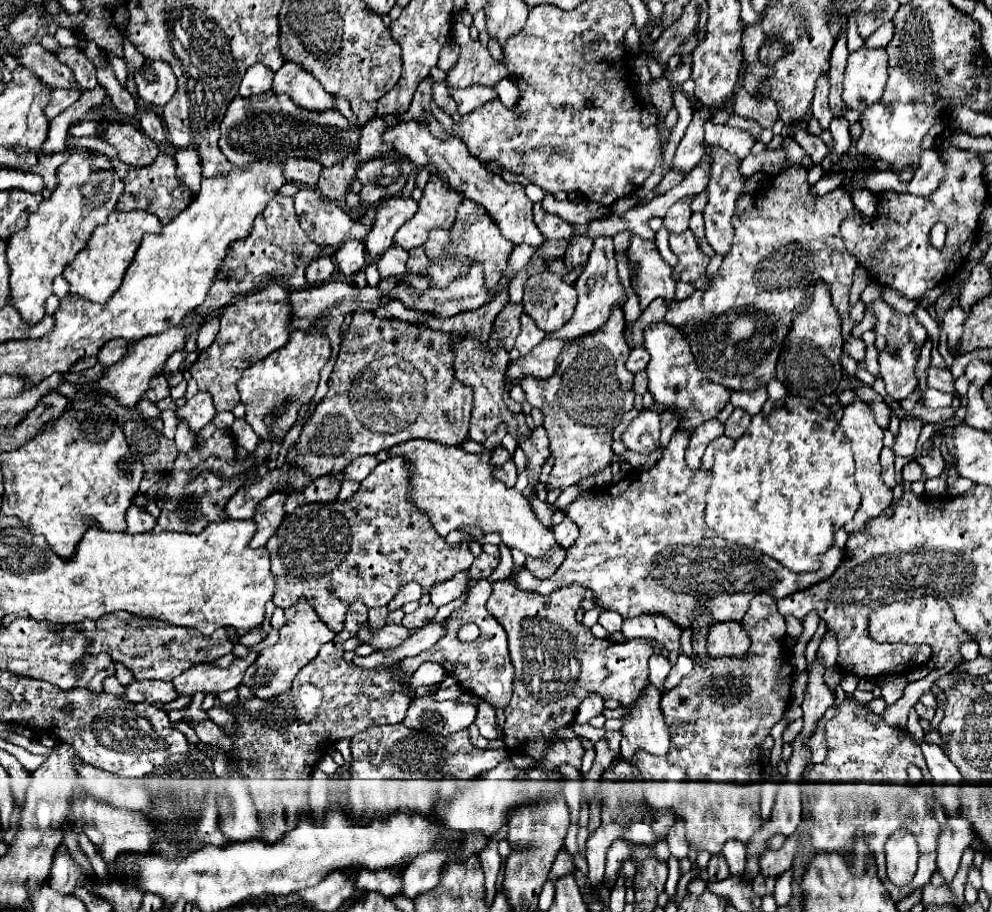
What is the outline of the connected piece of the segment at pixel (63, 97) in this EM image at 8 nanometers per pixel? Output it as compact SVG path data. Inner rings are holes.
M52 89L48 105L44 107L44 115L48 119L54 119L58 113L62 113L74 101L78 101L78 97L80 97L80 91L76 89Z

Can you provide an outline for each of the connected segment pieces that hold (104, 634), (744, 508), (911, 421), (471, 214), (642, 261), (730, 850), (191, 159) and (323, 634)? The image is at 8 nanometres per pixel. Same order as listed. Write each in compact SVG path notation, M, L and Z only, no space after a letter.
M108 613L108 617L100 617L96 621L82 621L76 625L92 645L88 653L108 653L114 661L124 663L136 679L162 679L172 681L178 673L196 663L212 663L214 659L232 651L232 641L228 633L232 627L220 627L210 637L208 635L192 635L188 627L176 627L168 621L154 617L138 617L134 613Z
M786 397L786 399L780 399L780 401L772 401L768 399L762 407L762 411L758 415L752 417L752 423L748 425L748 429L744 431L744 435L740 439L736 439L734 447L730 451L716 451L714 453L714 467L712 467L712 485L708 489L708 505L706 505L706 523L710 525L710 529L714 529L720 537L736 543L736 545L744 545L748 549L754 549L754 551L760 551L776 561L780 561L784 567L792 569L794 573L806 573L806 571L812 571L812 569L818 569L820 567L820 555L826 553L826 549L832 547L832 541L834 541L834 533L846 525L858 505L860 505L860 491L856 487L856 481L854 481L854 457L852 457L852 449L850 449L850 441L848 437L842 433L838 421L834 419L834 413L830 407L826 407L824 403L820 401L812 401L812 399L806 399L806 397Z
M909 418L901 421L898 436L895 438L893 450L896 456L911 457L916 450L916 443L924 421L920 418Z
M462 199L460 207L458 207L456 223L450 229L450 233L452 233L452 245L448 251L452 257L448 261L430 261L430 265L426 269L426 273L432 277L430 285L446 287L452 279L464 275L474 261L484 263L484 273L488 273L488 285L496 285L496 281L500 279L500 273L504 271L504 261L510 257L510 253L514 249L514 243L502 237L498 223L486 213L486 209L482 209L480 205L476 205L470 199Z
M632 235L630 247L624 255L628 257L630 265L634 265L630 269L630 279L642 309L648 307L656 297L674 301L676 281L672 277L672 267L660 257L654 241Z
M728 841L728 843L724 845L722 855L726 857L732 875L744 873L744 869L746 869L746 845L744 845L742 841L740 841L740 843L738 843L738 841Z
M190 145L188 149L176 151L174 159L176 159L176 175L178 175L178 179L192 191L192 195L196 195L200 191L202 173L200 173L200 157L196 157L194 145Z
M300 599L296 605L288 607L284 613L286 613L288 621L280 627L278 643L260 651L258 659L246 669L246 675L242 681L246 687L250 687L250 691L258 699L272 699L272 697L286 693L292 687L292 681L298 675L298 671L318 655L318 651L324 643L334 639L334 633L320 621L316 611L304 599Z

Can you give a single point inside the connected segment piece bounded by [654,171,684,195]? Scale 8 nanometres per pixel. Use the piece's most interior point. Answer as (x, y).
(670, 179)

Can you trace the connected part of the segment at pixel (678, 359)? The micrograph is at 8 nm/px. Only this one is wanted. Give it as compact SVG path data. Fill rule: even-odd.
M664 323L650 325L644 333L644 347L650 353L650 363L646 367L648 391L654 395L658 405L678 417L680 431L692 433L700 423L714 419L718 411L728 403L730 391L722 385L708 381L708 377L700 373L700 369L696 367L696 359L688 349L688 341L678 329L672 329L672 325Z

